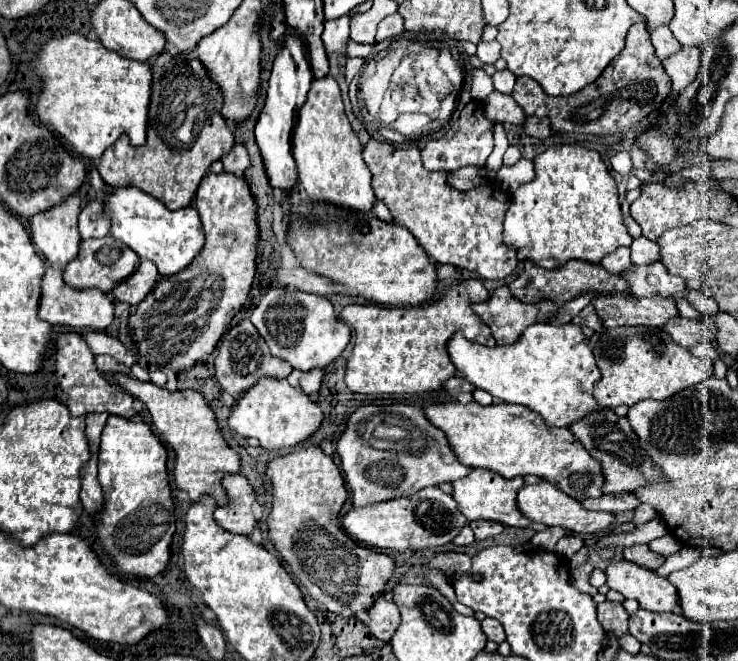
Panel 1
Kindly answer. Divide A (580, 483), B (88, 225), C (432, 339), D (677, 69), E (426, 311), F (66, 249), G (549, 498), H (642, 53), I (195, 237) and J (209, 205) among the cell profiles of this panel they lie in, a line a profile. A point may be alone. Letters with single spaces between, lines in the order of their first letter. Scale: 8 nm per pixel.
A
B
C E
D
F
G
H
I
J

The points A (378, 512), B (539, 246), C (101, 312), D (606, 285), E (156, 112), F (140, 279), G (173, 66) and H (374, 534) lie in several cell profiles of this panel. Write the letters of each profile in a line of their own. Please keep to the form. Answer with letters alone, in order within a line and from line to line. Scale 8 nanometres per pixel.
A H
B
C
D
E G
F

